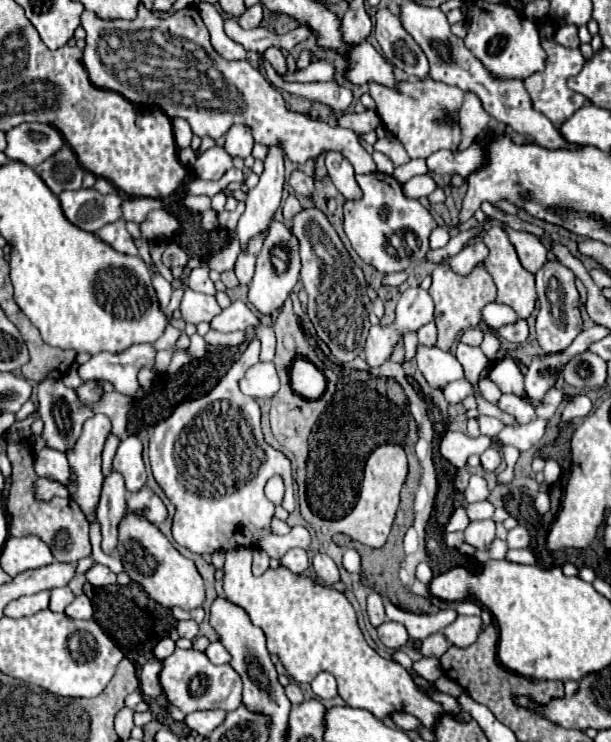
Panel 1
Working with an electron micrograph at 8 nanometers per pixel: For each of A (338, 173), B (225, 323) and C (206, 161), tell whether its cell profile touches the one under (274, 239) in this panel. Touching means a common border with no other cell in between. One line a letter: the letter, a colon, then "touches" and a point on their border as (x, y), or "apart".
A: apart
B: touches (249, 305)
C: apart

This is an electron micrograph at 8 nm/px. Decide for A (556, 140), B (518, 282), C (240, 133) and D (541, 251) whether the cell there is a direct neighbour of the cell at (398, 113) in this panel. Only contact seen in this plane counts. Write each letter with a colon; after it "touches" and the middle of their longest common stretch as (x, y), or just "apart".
A: touches (447, 84)
B: apart
C: apart
D: apart

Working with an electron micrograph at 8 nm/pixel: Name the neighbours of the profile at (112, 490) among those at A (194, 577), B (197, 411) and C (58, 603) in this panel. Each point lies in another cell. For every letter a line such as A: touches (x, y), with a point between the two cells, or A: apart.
A: touches (118, 532)
B: apart
C: apart

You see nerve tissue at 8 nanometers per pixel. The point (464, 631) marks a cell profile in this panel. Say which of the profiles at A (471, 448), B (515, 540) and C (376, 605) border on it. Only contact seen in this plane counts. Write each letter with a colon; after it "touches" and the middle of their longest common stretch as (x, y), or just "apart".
A: apart
B: apart
C: apart

